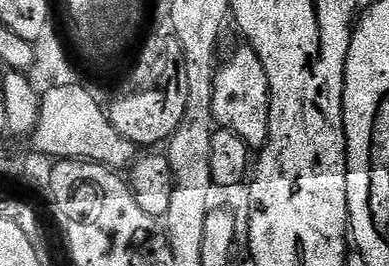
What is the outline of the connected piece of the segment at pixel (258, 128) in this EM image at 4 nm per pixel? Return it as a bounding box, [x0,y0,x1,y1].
[212,45,270,149]

